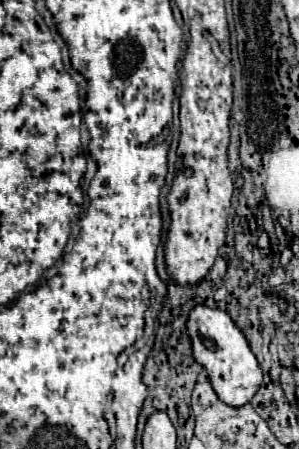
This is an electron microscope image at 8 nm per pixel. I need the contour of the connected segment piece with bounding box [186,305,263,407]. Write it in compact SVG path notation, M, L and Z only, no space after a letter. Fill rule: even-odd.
M196 305L190 311L190 317L186 321L186 329L188 329L190 341L192 341L192 355L206 369L208 379L210 379L212 389L218 395L218 399L224 401L230 407L242 407L242 405L250 403L250 399L256 395L256 391L262 385L263 373L258 367L256 357L252 355L252 351L248 347L246 337L234 325L230 315L220 311L220 309L210 309L206 305ZM206 339L214 341L218 351L208 349L204 345Z

